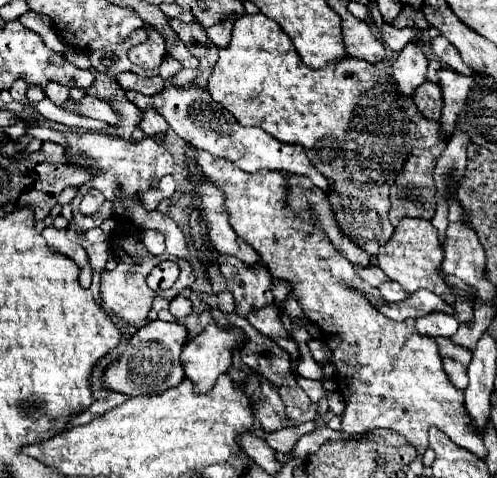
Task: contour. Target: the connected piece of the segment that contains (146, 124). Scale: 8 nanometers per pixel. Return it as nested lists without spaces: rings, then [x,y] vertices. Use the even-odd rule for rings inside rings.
[[[147,108],[143,114],[145,116],[141,118],[139,128],[145,132],[145,136],[157,136],[157,134],[163,134],[167,130],[165,118],[155,108]]]

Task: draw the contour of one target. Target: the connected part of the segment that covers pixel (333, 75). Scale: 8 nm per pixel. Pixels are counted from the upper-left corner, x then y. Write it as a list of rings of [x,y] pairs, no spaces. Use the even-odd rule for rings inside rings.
[[[261,12],[253,16],[245,14],[233,24],[231,42],[227,50],[219,50],[219,60],[209,78],[207,92],[225,110],[229,110],[241,126],[259,126],[281,142],[301,144],[331,184],[327,200],[331,202],[331,210],[341,232],[373,258],[377,256],[379,246],[393,234],[393,226],[387,218],[391,206],[389,188],[405,166],[409,152],[419,146],[433,148],[439,142],[439,122],[425,118],[411,96],[401,96],[397,80],[393,80],[391,74],[379,70],[371,62],[349,56],[337,66],[331,64],[321,70],[313,70],[301,62],[293,42],[279,24]],[[391,122],[397,122],[397,132],[387,132]]]

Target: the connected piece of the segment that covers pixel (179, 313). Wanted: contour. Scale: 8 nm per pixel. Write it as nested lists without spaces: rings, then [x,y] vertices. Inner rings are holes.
[[[181,294],[175,296],[175,298],[171,300],[171,304],[169,304],[169,312],[171,312],[177,320],[189,316],[189,314],[191,314],[191,300],[185,298],[185,296],[181,296]]]

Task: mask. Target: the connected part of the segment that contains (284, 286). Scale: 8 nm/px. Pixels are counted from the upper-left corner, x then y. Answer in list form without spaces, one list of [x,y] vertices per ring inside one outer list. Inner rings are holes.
[[[275,280],[275,284],[273,284],[273,296],[275,296],[275,304],[279,306],[289,296],[289,284],[285,280]]]

